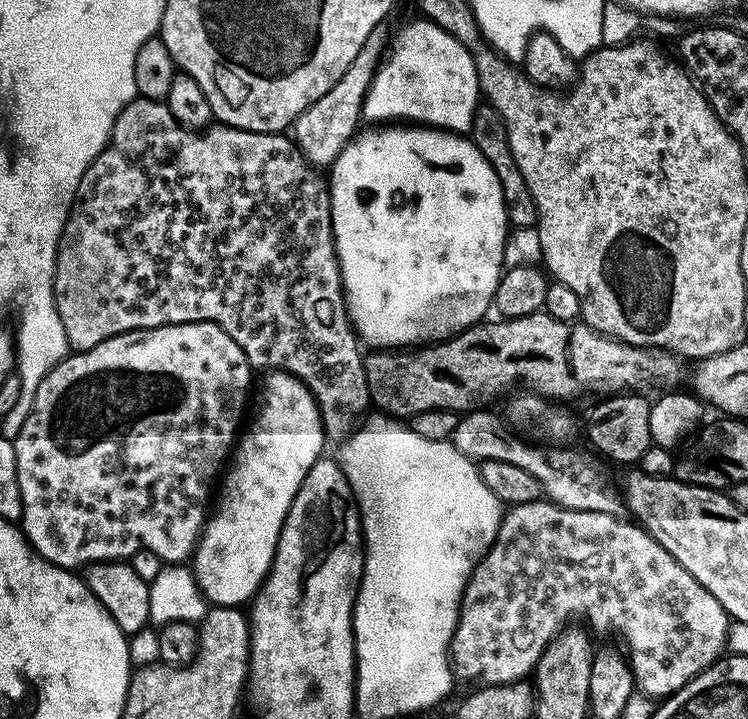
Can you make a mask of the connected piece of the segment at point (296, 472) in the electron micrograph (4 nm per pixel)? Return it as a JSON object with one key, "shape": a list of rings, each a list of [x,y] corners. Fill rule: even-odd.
{"shape":[[[272,370],[264,380],[264,397],[260,400],[260,413],[252,428],[245,427],[231,457],[232,469],[223,477],[224,489],[220,492],[220,509],[207,517],[200,539],[194,549],[194,575],[196,585],[205,600],[216,606],[244,606],[251,601],[272,569],[276,543],[284,525],[286,514],[314,462],[321,459],[326,445],[324,423],[320,420],[320,407],[312,391],[289,372]]]}

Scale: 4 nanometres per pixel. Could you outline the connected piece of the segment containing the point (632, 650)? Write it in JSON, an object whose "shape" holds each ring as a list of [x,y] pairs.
{"shape":[[[544,498],[525,504],[511,505],[503,513],[496,540],[488,547],[488,553],[476,563],[476,567],[468,575],[468,585],[464,587],[464,593],[460,599],[460,617],[456,619],[456,629],[452,635],[450,649],[450,663],[455,679],[457,681],[480,680],[476,682],[485,685],[509,684],[514,680],[527,677],[535,669],[545,645],[569,621],[567,619],[572,612],[576,616],[584,615],[589,620],[587,623],[593,629],[596,627],[600,632],[616,631],[618,635],[624,636],[625,642],[628,643],[626,652],[630,657],[635,687],[645,696],[667,698],[673,692],[678,691],[683,684],[690,683],[699,672],[715,664],[726,648],[730,623],[728,613],[724,611],[724,607],[718,602],[718,598],[714,598],[714,594],[710,594],[710,590],[706,590],[706,586],[698,583],[651,534],[640,527],[639,523],[631,522],[632,524],[627,524],[626,521],[619,520],[620,518],[619,515],[610,512],[583,512],[582,510],[562,508],[560,505],[553,504]]]}

